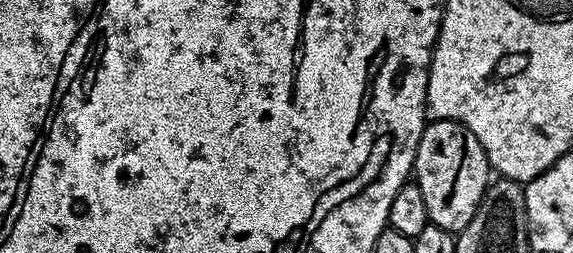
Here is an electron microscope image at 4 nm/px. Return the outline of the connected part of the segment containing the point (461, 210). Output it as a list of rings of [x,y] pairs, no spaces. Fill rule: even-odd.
[[[445,118],[429,121],[418,140],[414,181],[422,188],[429,223],[451,234],[459,234],[474,220],[474,212],[478,212],[478,204],[488,191],[490,181],[488,157],[482,144],[478,144],[478,136],[461,122]]]

